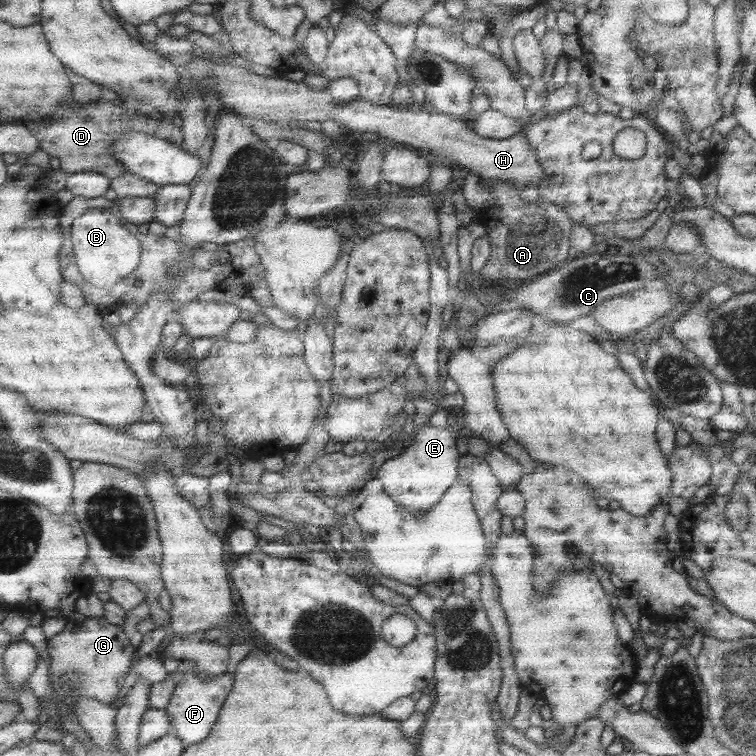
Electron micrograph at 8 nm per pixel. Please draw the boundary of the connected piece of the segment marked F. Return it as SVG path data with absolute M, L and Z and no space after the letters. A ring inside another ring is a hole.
M194 670L185 672L167 711L171 716L173 731L183 738L188 747L200 744L210 736L211 730L219 721L224 703L233 691L235 682L236 675L230 672L208 680L197 677Z

